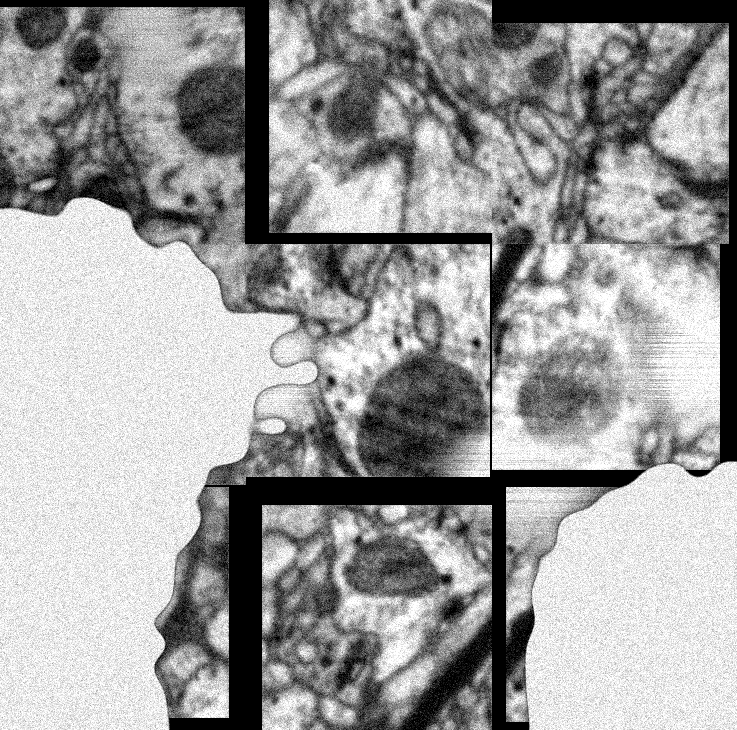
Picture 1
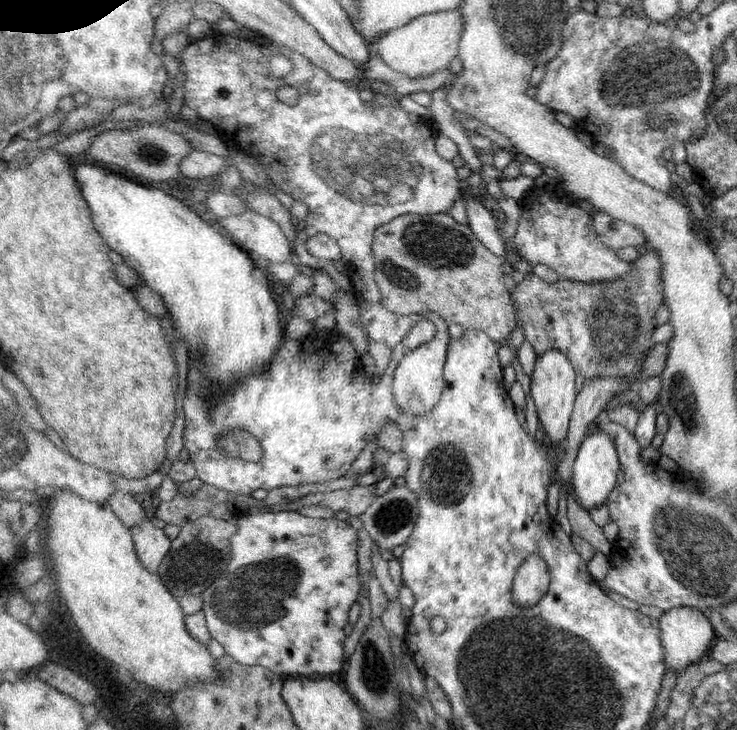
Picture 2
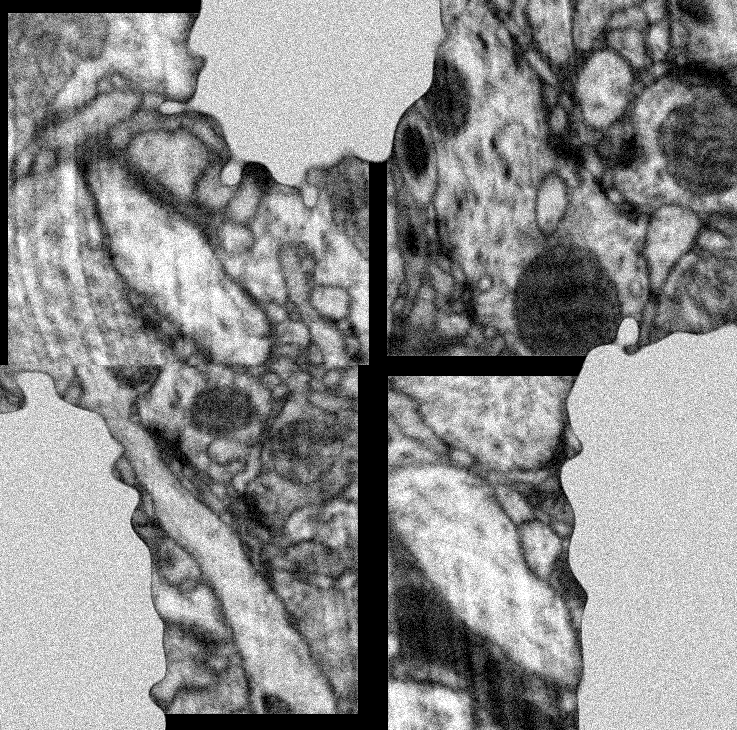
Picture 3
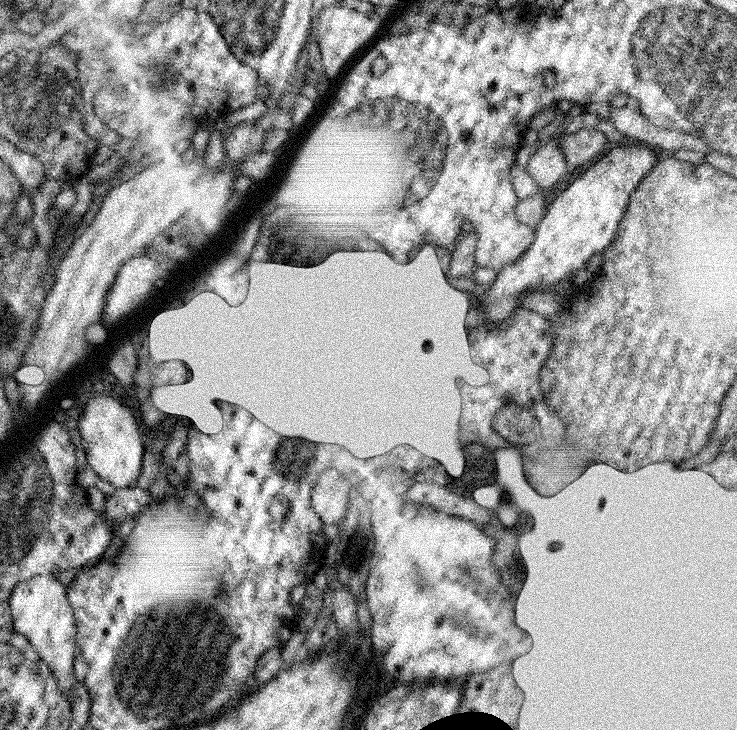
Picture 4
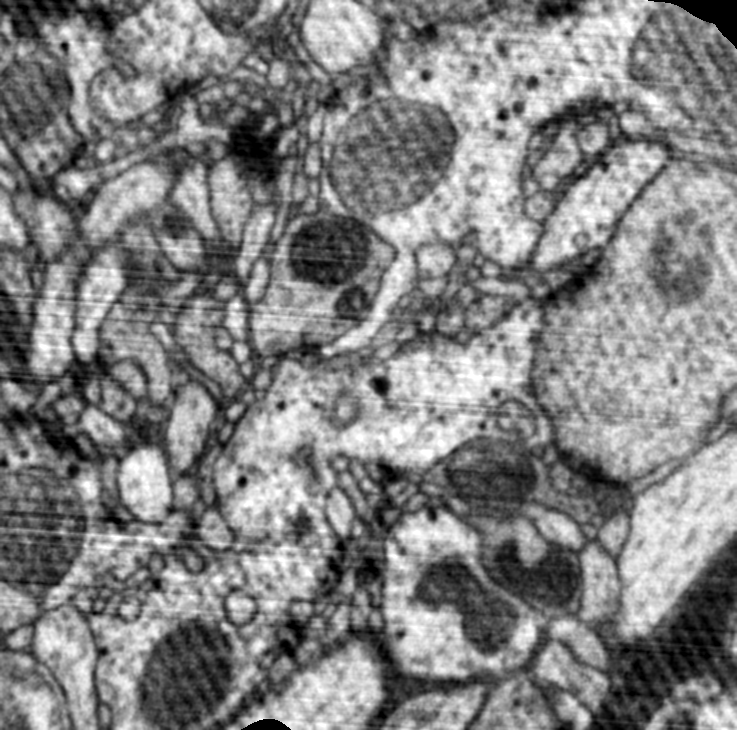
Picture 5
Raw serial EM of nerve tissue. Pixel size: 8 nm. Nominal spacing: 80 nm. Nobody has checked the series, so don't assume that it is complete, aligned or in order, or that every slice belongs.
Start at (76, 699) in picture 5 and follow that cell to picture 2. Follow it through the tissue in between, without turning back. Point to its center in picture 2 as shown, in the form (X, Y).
(687, 633)

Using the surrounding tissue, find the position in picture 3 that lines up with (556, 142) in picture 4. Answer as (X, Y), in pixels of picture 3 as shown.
(197, 157)

